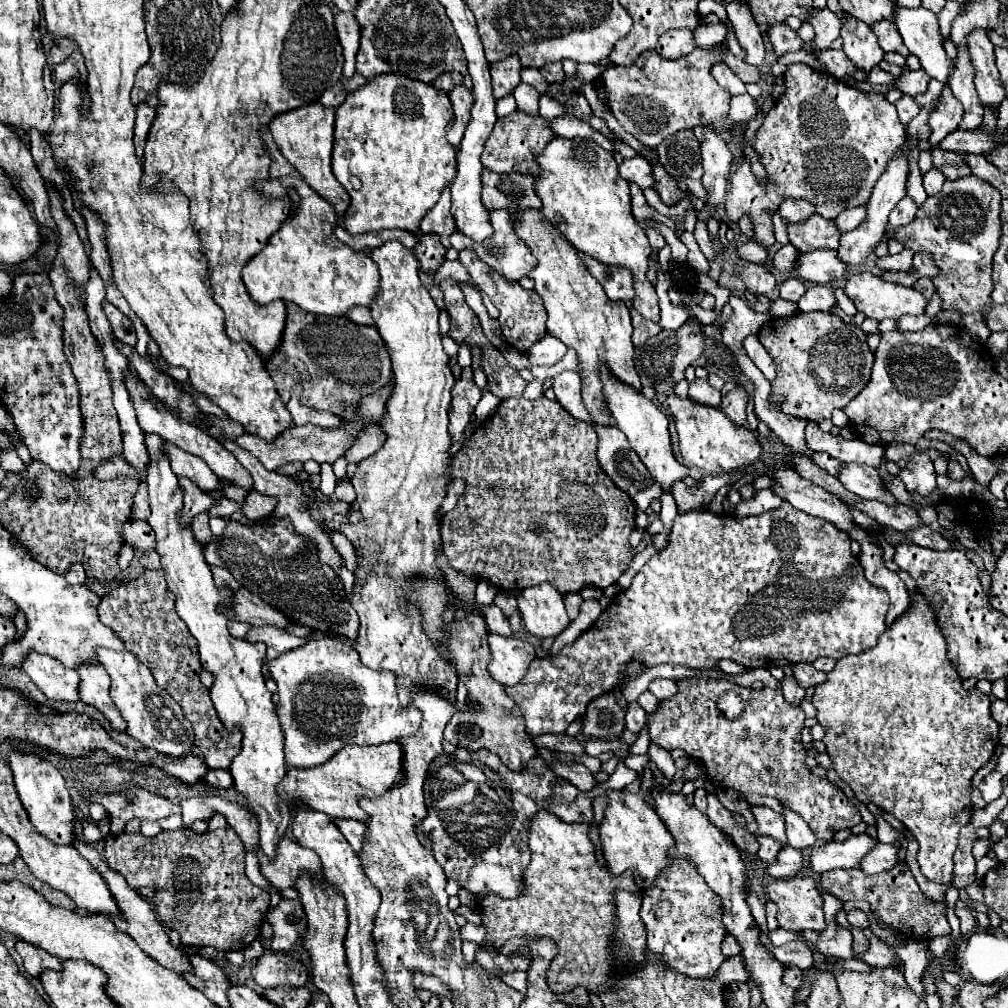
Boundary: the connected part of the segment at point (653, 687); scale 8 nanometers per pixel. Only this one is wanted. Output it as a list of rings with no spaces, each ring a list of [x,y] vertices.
[[[654,679],[654,681],[650,683],[648,691],[650,691],[656,699],[664,701],[664,699],[668,699],[668,697],[672,697],[672,695],[676,693],[676,681],[670,681],[670,679]]]

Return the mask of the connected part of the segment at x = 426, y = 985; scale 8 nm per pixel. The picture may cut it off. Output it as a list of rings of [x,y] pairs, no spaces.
[[[416,971],[412,983],[416,989],[428,989],[428,991],[442,995],[442,997],[448,997],[448,999],[452,997],[452,991],[448,991],[448,987],[444,987],[444,983],[440,983],[440,979],[436,979],[432,975],[420,975],[420,971]]]

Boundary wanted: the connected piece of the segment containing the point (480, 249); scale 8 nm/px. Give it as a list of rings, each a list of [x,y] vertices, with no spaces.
[[[494,209],[494,211],[490,211],[490,223],[492,223],[494,233],[492,233],[484,243],[474,243],[474,241],[470,241],[470,238],[466,237],[464,233],[460,233],[460,231],[452,233],[450,243],[452,243],[452,247],[458,249],[458,251],[462,251],[462,249],[466,249],[466,247],[474,247],[476,255],[478,255],[484,263],[488,263],[496,273],[500,273],[500,275],[506,277],[506,279],[518,281],[520,277],[528,275],[528,271],[530,271],[532,267],[530,267],[530,249],[526,247],[524,241],[518,239],[518,235],[516,235],[516,231],[514,231],[516,221],[518,221],[518,215],[516,215],[512,209]]]

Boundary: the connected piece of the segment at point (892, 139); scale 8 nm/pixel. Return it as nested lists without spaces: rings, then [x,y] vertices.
[[[804,63],[790,65],[782,79],[786,91],[774,101],[774,107],[766,113],[764,125],[752,141],[766,169],[766,181],[758,183],[750,171],[750,161],[744,155],[748,139],[742,137],[738,141],[742,159],[730,175],[730,187],[724,199],[728,221],[738,223],[742,215],[748,215],[752,219],[754,241],[766,249],[776,243],[772,215],[778,211],[782,199],[806,199],[830,221],[844,209],[866,205],[876,179],[890,157],[904,145],[906,135],[896,107],[880,93],[852,89],[834,75]]]

